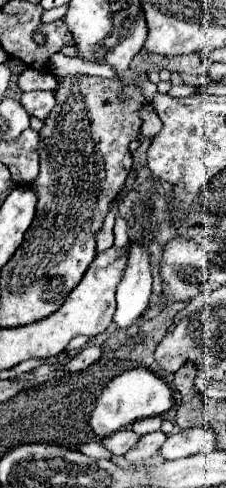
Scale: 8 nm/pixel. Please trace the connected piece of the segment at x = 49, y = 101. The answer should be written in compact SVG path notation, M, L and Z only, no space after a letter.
M30 91L22 95L22 105L30 115L38 119L46 119L52 107L56 105L56 97L52 91Z

